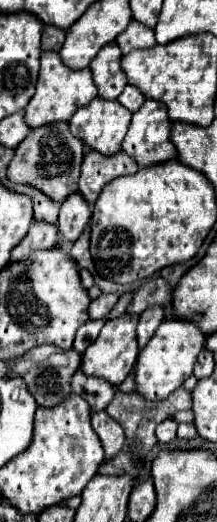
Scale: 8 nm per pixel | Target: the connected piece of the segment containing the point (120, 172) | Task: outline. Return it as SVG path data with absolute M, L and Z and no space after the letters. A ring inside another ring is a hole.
M89 150L85 154L83 166L81 166L81 178L79 178L79 194L93 204L101 192L101 188L111 182L113 178L135 174L139 166L133 158L129 158L125 152L119 152L111 158L101 156L95 150Z

